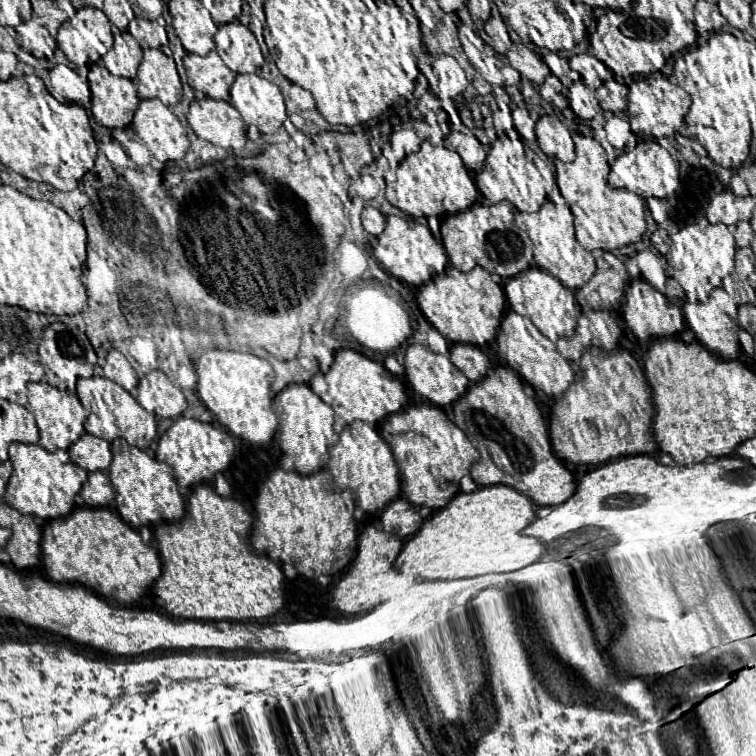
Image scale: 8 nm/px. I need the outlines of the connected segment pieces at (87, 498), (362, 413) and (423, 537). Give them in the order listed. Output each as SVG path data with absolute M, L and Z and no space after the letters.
M94 471L94 473L88 473L88 481L84 483L80 495L84 503L90 507L108 507L114 501L116 491L106 473Z
M352 349L336 351L336 359L330 371L324 375L324 379L328 383L328 391L322 393L320 397L324 403L328 403L334 409L338 427L346 427L350 425L350 421L356 421L356 419L364 423L380 423L390 413L396 413L398 409L404 409L408 405L403 383L384 365Z
M488 485L474 493L458 493L446 507L424 521L418 535L404 545L396 567L422 579L454 577L454 573L478 577L480 569L522 569L538 561L544 549L538 539L522 535L522 529L534 519L532 499L508 485Z

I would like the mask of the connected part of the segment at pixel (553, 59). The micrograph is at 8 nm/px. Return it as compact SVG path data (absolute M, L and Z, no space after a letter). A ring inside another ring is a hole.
M548 53L548 55L544 57L544 61L546 61L546 65L550 67L552 75L556 75L566 87L570 87L570 85L576 81L578 75L568 67L568 61L566 61L566 59L558 57L556 53Z

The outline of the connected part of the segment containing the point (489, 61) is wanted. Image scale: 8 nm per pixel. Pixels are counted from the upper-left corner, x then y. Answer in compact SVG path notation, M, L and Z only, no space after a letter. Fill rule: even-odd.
M462 25L460 27L460 43L464 47L466 57L470 59L472 67L494 87L508 87L520 83L520 73L512 69L502 55L498 55L492 47L488 47L474 29Z

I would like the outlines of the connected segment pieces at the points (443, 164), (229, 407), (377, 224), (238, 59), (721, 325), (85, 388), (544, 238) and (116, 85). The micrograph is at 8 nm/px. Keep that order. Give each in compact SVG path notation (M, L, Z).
M422 141L418 153L410 153L396 169L396 179L386 185L386 199L398 207L402 213L415 219L460 213L476 203L478 189L464 167L460 155L446 147L432 147L432 143Z
M210 349L196 361L196 373L198 397L214 413L220 425L252 445L264 445L272 441L278 427L276 415L272 411L272 399L276 393L272 389L274 371L266 359L240 351Z
M366 205L364 211L362 211L362 225L368 233L380 235L386 227L386 217L378 209L374 209L372 205Z
M238 21L220 25L214 41L218 55L234 73L254 73L264 63L256 37Z
M714 289L710 293L710 299L706 303L686 303L684 305L684 317L690 329L694 331L696 339L710 349L710 353L720 355L722 359L736 359L740 351L738 343L738 307L736 303L728 297L724 289Z
M106 377L78 379L78 399L92 407L90 415L84 423L84 429L90 435L100 437L108 443L122 437L138 449L150 447L150 443L156 439L156 419L154 419L154 415L146 413L146 409L142 409L138 405L138 401L128 391L124 391L120 385L116 385L114 381L110 381Z
M552 201L544 203L540 211L536 213L522 213L522 221L526 225L526 231L534 243L534 265L552 273L556 279L562 281L562 285L570 289L580 289L590 281L590 277L596 271L596 261L590 251L586 251L578 239L574 237L574 215L570 207L562 207L562 213L556 213L556 205Z
M94 63L88 73L92 91L94 121L110 129L126 129L132 123L134 111L140 103L132 79L108 73L102 63Z

